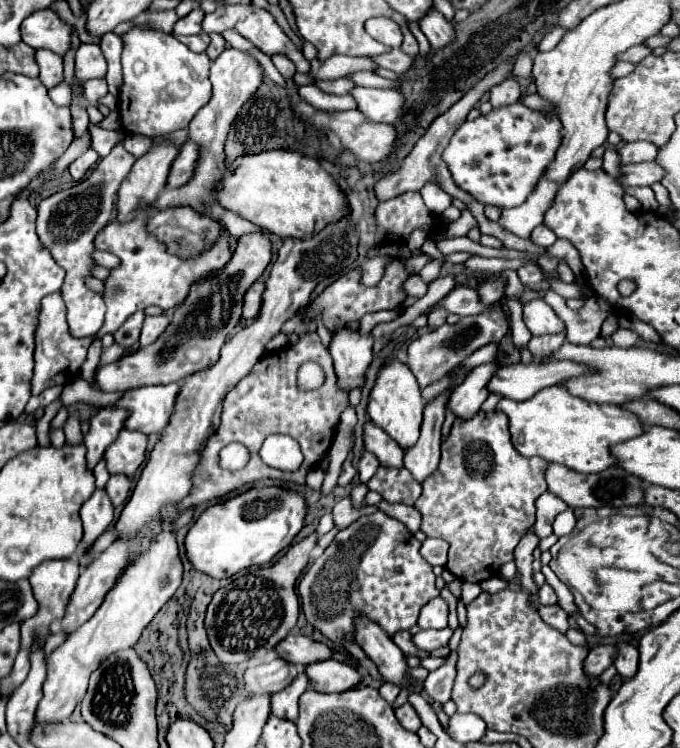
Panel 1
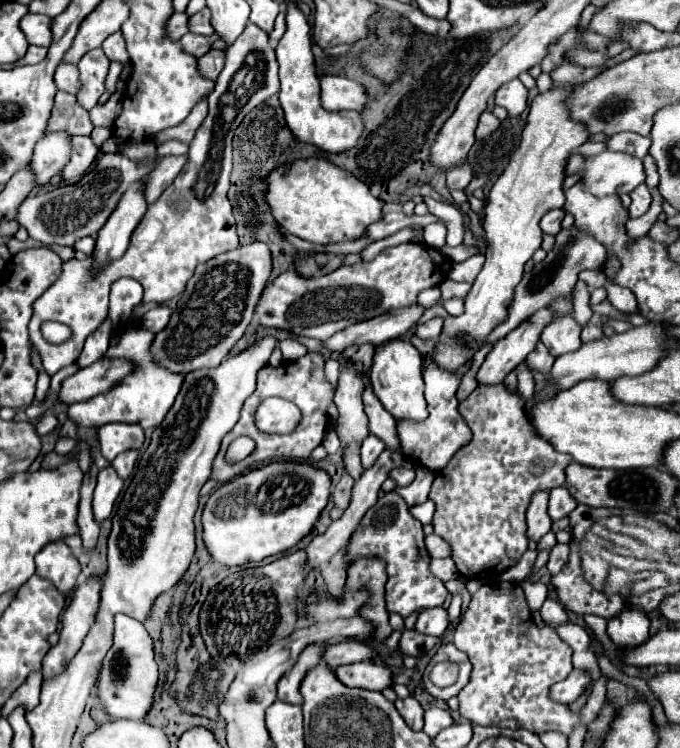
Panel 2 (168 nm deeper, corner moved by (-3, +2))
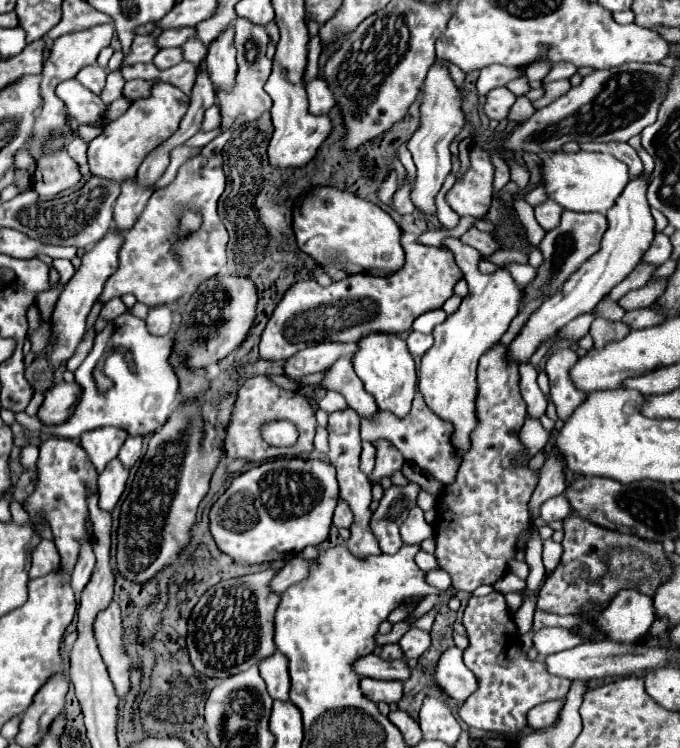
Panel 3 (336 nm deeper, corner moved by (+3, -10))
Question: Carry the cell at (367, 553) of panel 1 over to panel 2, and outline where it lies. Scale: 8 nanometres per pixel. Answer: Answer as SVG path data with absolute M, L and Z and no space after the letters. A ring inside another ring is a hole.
M384 494L360 520L356 532L346 544L346 564L352 564L358 558L376 556L386 562L386 610L396 612L408 618L412 612L426 608L442 606L448 590L444 584L430 572L430 554L424 546L422 524L408 512L406 502L396 494Z

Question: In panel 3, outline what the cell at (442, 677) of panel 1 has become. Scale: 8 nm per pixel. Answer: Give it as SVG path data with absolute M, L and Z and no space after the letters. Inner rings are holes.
M456 646L448 648L440 656L434 670L434 678L446 690L446 694L458 702L464 702L478 688L478 678L472 670L466 668L462 660L462 650Z

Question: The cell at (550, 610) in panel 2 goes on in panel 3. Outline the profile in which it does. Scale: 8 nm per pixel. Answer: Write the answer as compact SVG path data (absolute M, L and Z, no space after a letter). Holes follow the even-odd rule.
M542 628L534 634L534 648L540 656L548 656L566 648L572 648L576 644L584 642L584 638L570 634L564 628Z

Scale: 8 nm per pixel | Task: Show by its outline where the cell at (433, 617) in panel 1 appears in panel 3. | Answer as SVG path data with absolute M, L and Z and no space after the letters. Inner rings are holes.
M412 626L402 638L400 638L400 648L404 652L406 658L418 658L422 656L428 646L430 646L430 634L424 630L418 630L416 626Z

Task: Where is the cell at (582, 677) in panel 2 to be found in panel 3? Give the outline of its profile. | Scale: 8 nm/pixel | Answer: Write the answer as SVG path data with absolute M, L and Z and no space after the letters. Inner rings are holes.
M554 700L554 702L544 702L544 704L538 704L536 708L532 708L526 716L528 720L528 726L534 728L534 730L544 730L552 724L556 724L556 718L560 714L564 706L564 700Z

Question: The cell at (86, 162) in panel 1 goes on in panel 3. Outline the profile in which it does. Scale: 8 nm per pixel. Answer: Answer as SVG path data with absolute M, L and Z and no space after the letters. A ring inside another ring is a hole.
M68 152L46 154L32 174L32 188L40 194L42 200L50 200L62 190L68 190L80 182L80 172L76 162Z

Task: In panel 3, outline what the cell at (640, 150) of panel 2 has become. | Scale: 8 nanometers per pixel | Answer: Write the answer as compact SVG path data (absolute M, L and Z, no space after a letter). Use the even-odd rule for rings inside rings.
M586 142L586 144L580 144L584 150L600 150L600 152L608 152L612 156L616 156L618 160L622 160L628 168L630 168L630 178L634 178L636 174L643 172L643 163L636 150L626 144L626 142L612 142L612 144L600 144L600 142Z

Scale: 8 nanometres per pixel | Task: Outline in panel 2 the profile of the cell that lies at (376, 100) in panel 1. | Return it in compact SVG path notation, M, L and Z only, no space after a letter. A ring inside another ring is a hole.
M322 76L322 106L326 110L354 110L364 112L368 108L368 90L366 86L342 78L342 76Z

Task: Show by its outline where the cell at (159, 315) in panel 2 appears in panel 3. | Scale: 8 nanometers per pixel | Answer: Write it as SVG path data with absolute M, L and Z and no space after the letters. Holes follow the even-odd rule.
M168 306L150 308L148 318L146 318L148 332L152 332L152 334L156 334L156 336L168 334L168 332L172 330L172 322L174 322L174 316L172 316L172 310L170 310Z

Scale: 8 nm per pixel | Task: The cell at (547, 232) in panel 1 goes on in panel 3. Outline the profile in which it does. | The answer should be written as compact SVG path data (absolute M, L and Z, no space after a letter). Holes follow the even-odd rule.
M546 200L546 202L538 204L534 210L536 210L536 220L548 232L548 230L556 228L556 224L560 222L560 214L562 214L564 208L560 204L552 202L552 200Z

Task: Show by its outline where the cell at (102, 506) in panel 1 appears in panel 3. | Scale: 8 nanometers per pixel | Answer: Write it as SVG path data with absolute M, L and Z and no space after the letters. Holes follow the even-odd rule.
M110 460L104 472L98 476L98 498L104 510L112 510L120 500L128 480L128 468L118 460Z

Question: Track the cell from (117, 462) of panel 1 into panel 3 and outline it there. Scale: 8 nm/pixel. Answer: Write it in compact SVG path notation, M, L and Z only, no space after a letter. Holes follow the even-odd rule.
M108 426L108 428L96 428L96 430L84 432L80 436L80 444L88 452L96 470L102 472L108 460L118 456L118 450L126 438L128 438L128 432L124 432L122 428Z

